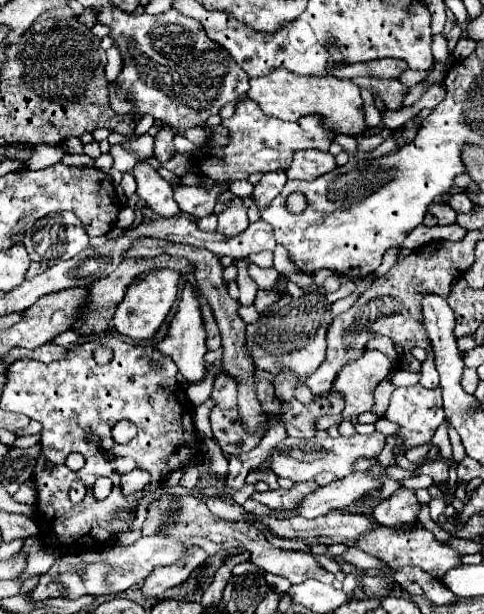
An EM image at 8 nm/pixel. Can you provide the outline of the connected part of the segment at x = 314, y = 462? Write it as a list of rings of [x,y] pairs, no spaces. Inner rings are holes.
[[[374,431],[372,435],[358,435],[356,433],[352,437],[338,437],[338,439],[332,439],[332,437],[318,439],[318,437],[314,437],[314,439],[308,439],[308,441],[286,437],[278,445],[278,451],[274,451],[274,455],[272,455],[272,471],[278,477],[286,477],[286,479],[292,479],[296,483],[314,481],[314,477],[320,475],[320,473],[332,473],[338,479],[342,479],[342,477],[352,473],[352,467],[354,467],[356,459],[360,459],[360,457],[374,459],[374,455],[378,455],[384,449],[384,445],[386,445],[386,437],[378,431]]]

